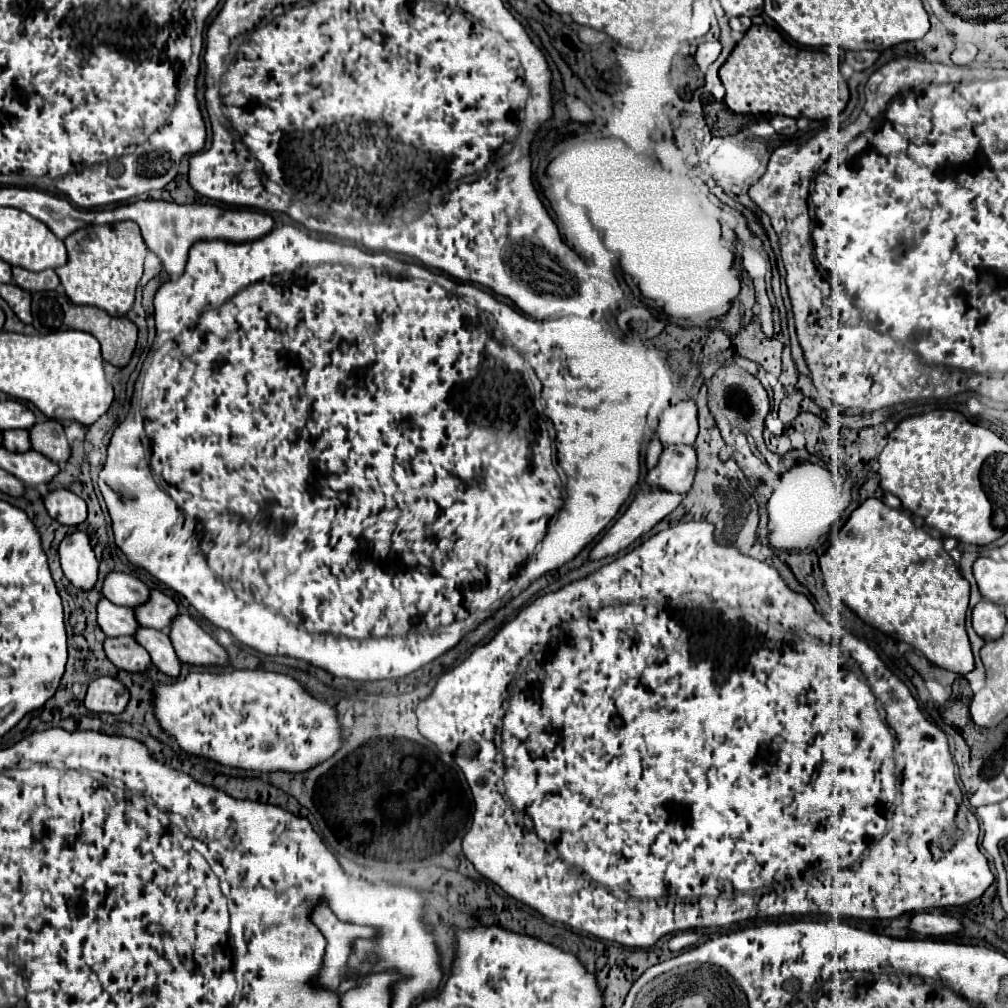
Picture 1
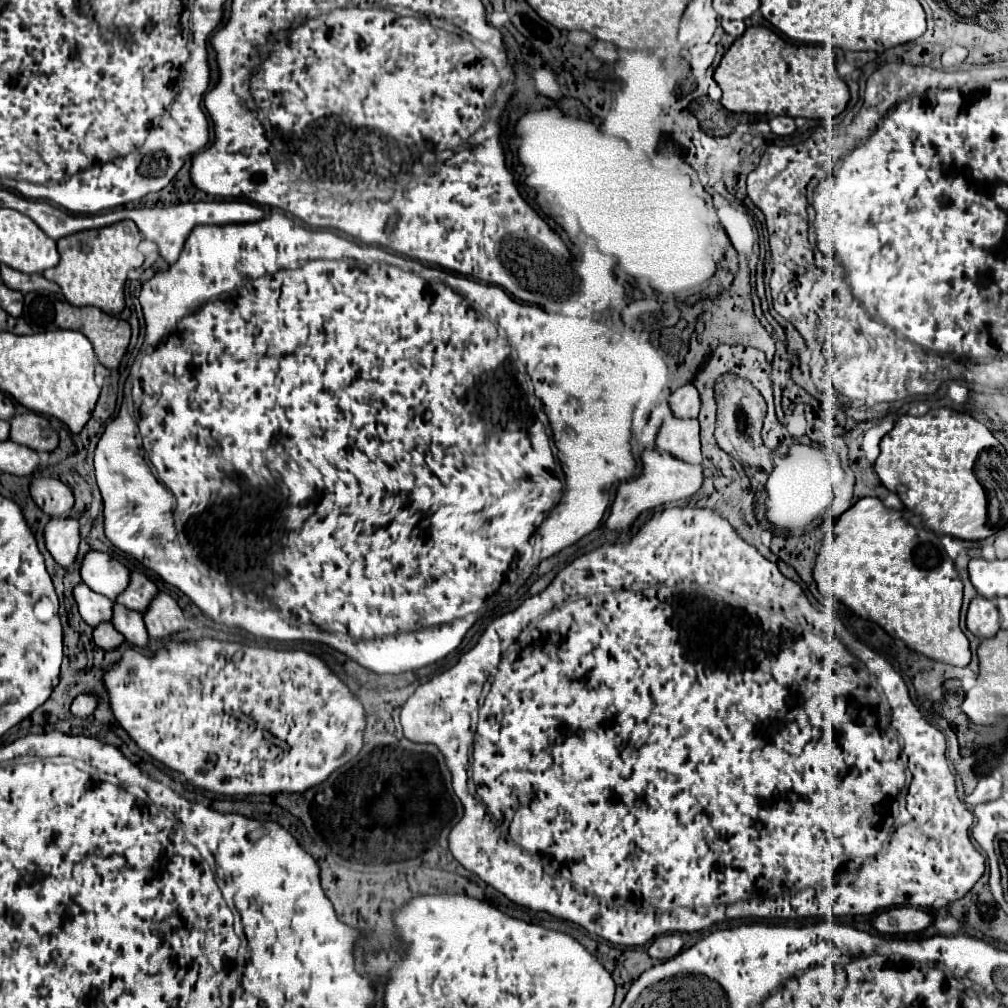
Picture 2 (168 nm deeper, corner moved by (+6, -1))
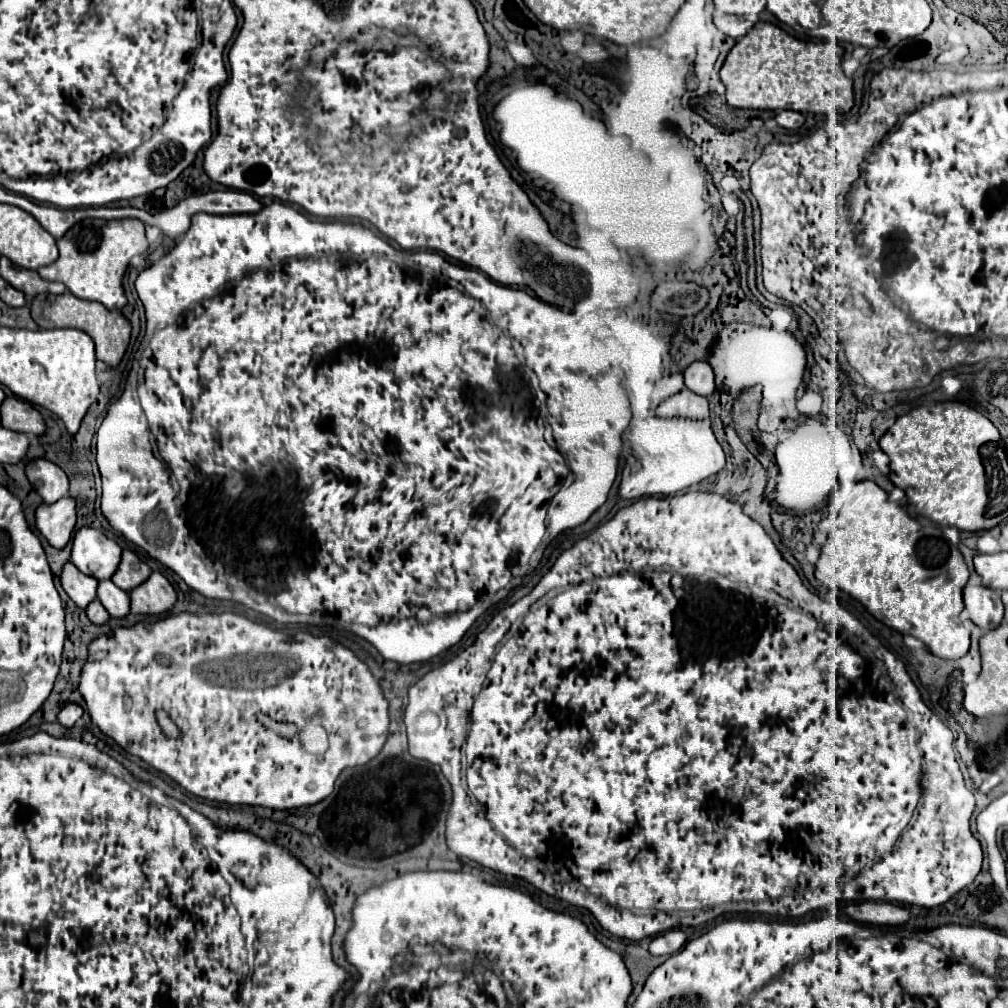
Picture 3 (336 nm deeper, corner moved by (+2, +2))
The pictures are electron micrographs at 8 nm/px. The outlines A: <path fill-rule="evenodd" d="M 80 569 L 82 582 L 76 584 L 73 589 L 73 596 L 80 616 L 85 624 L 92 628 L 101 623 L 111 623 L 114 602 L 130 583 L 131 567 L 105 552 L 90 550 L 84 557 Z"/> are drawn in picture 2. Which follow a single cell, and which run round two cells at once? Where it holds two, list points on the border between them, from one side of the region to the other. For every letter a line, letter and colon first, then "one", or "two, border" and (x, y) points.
A: two, border (81, 582), (84, 582), (113, 602)

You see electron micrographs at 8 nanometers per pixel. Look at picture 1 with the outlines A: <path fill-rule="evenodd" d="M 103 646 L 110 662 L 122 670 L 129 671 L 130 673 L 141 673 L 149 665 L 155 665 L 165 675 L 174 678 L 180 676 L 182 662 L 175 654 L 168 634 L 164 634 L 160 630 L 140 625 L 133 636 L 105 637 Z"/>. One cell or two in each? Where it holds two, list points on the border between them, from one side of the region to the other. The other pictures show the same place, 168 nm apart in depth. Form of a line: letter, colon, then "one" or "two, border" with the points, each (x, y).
A: two, border (133, 636), (149, 654), (152, 664)

